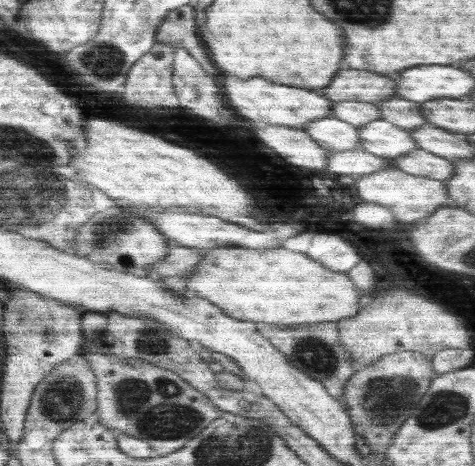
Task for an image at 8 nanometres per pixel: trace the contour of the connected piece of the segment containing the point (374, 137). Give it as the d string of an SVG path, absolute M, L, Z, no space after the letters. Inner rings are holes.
M385 119L358 126L357 132L361 149L378 157L397 158L419 148L409 130L400 129Z

